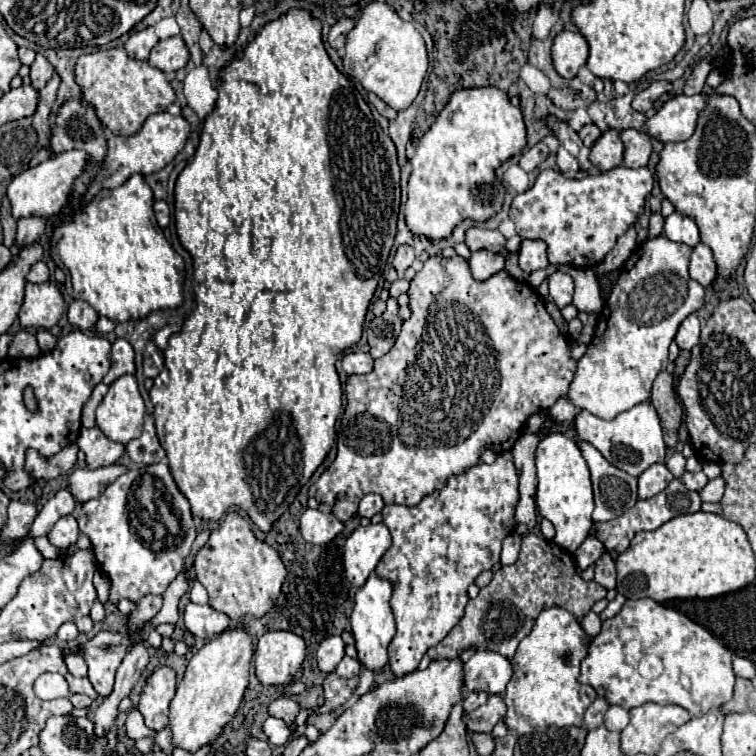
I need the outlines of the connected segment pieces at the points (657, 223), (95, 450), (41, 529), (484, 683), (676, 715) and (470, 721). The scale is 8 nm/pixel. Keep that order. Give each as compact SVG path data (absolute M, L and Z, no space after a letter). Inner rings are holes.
M652 214L652 216L650 216L648 236L650 236L650 238L656 238L656 236L662 234L662 230L664 230L664 218L662 218L662 214Z
M82 428L78 436L78 446L86 454L88 468L102 468L108 464L116 464L118 458L124 454L124 446L112 442L102 434L100 428Z
M68 488L58 490L58 492L42 506L42 510L38 512L38 516L36 516L36 520L34 520L32 528L30 528L30 534L32 534L32 536L46 536L46 534L52 530L52 526L54 526L62 516L72 514L74 506L76 506L76 500L72 498L70 490L68 490Z
M476 650L464 664L464 688L468 692L502 694L512 678L510 662L490 650Z
M642 704L630 710L630 724L620 734L624 754L658 754L662 740L688 722L692 716L674 704Z
M490 696L486 704L472 710L470 714L462 716L462 722L468 732L492 732L494 724L502 720L506 714L506 706L502 696Z

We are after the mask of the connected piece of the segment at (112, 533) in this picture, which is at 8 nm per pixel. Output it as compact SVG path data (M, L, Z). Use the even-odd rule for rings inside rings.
M166 462L150 464L140 470L128 470L126 474L122 474L102 492L102 496L80 506L78 524L80 532L86 534L92 542L92 550L100 570L110 580L108 600L112 604L118 604L124 598L138 602L146 594L164 594L168 584L180 574L196 538L196 526L190 506L186 502L186 496L178 490ZM148 494L156 496L148 498ZM136 500L154 500L156 508L164 506L166 514L162 514L162 522L152 520L152 524L146 524L144 520L140 520Z

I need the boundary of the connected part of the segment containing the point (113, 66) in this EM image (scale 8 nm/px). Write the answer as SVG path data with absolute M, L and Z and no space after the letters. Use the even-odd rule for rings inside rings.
M106 48L80 56L76 62L76 82L82 88L84 100L96 108L102 124L112 134L136 134L150 114L164 112L176 100L164 72L152 68L146 60L128 58L124 48Z

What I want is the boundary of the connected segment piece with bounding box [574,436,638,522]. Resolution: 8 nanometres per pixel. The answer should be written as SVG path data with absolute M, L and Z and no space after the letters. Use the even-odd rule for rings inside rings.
M574 436L578 448L582 450L582 456L590 468L592 474L592 486L594 486L594 522L608 522L626 510L630 510L638 498L636 498L636 478L630 474L618 470L612 466L604 456L590 446L588 442L582 442Z

